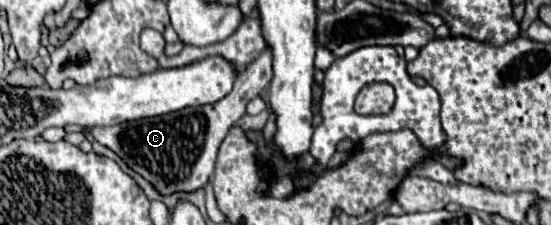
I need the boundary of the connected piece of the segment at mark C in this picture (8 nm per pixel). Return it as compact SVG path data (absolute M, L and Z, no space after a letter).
M267 48L257 60L253 60L245 72L235 80L233 90L215 104L205 104L197 108L183 108L179 112L131 120L107 128L91 128L93 138L111 148L119 158L137 174L141 174L159 194L169 196L175 192L197 192L201 190L209 176L213 174L215 158L219 146L231 126L245 114L247 102L257 98L273 76L271 68L271 48Z

